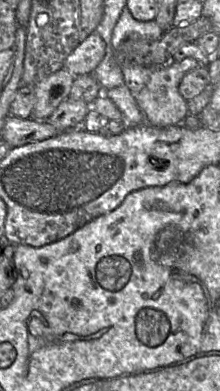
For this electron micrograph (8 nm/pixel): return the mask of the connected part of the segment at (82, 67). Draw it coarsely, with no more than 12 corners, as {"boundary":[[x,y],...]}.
{"boundary":[[93,32],[67,57],[74,77],[91,74],[104,58],[104,40]]}

